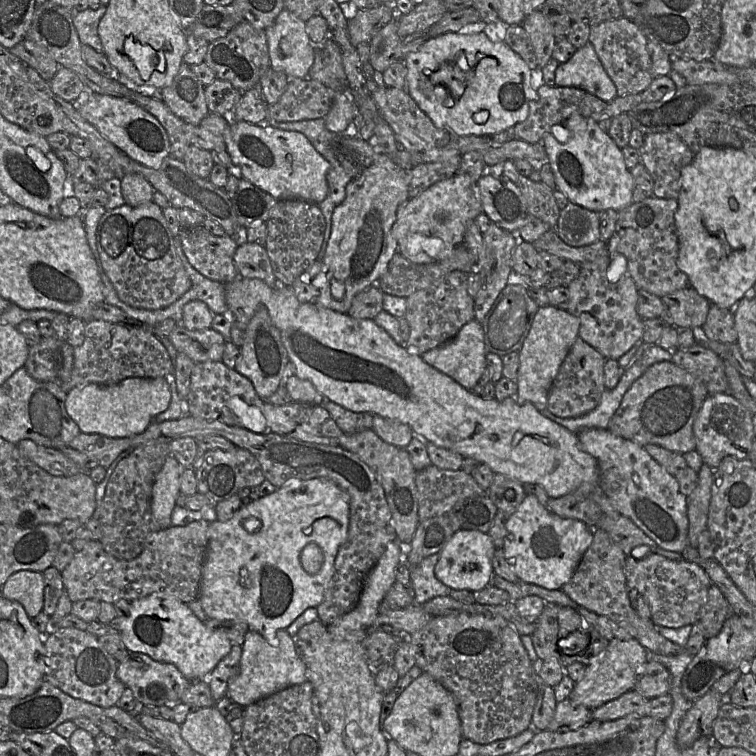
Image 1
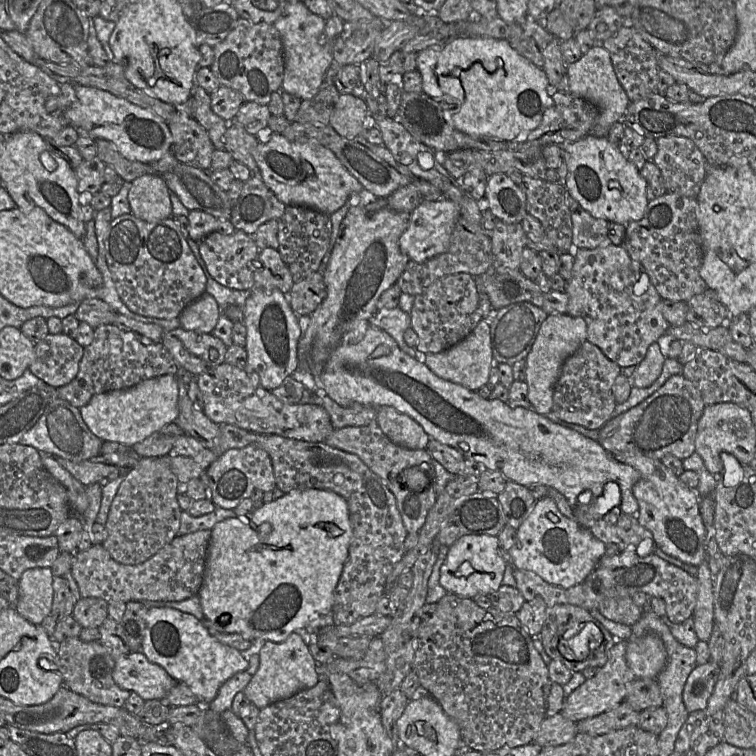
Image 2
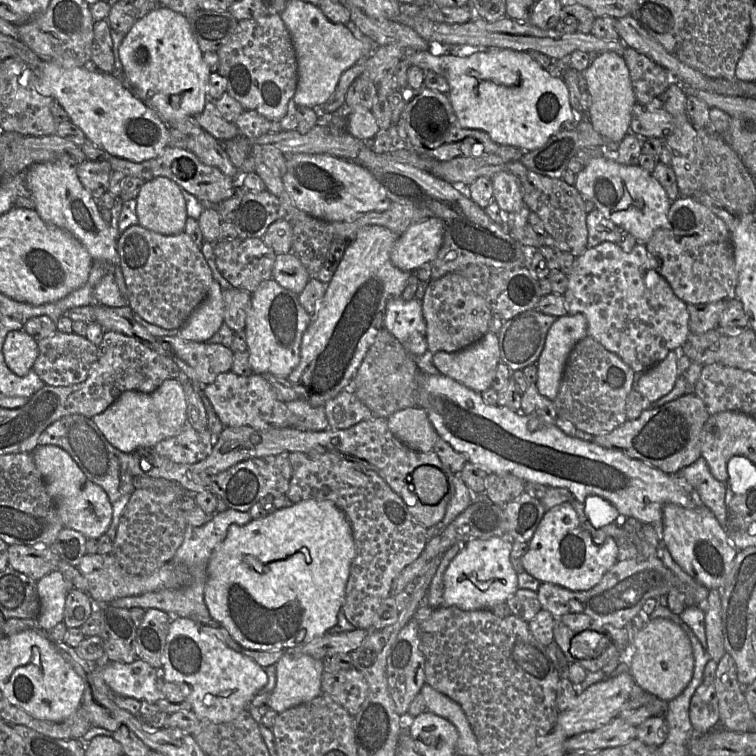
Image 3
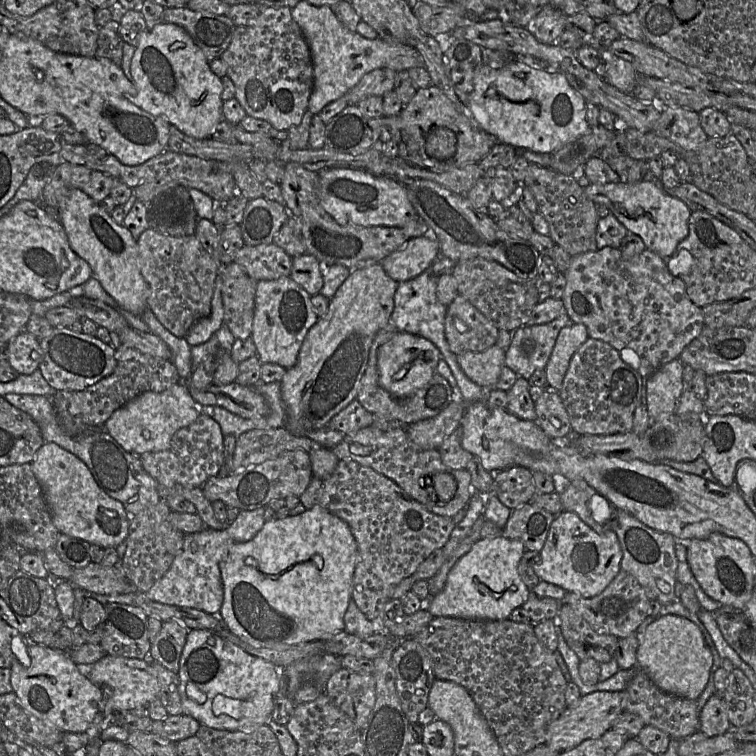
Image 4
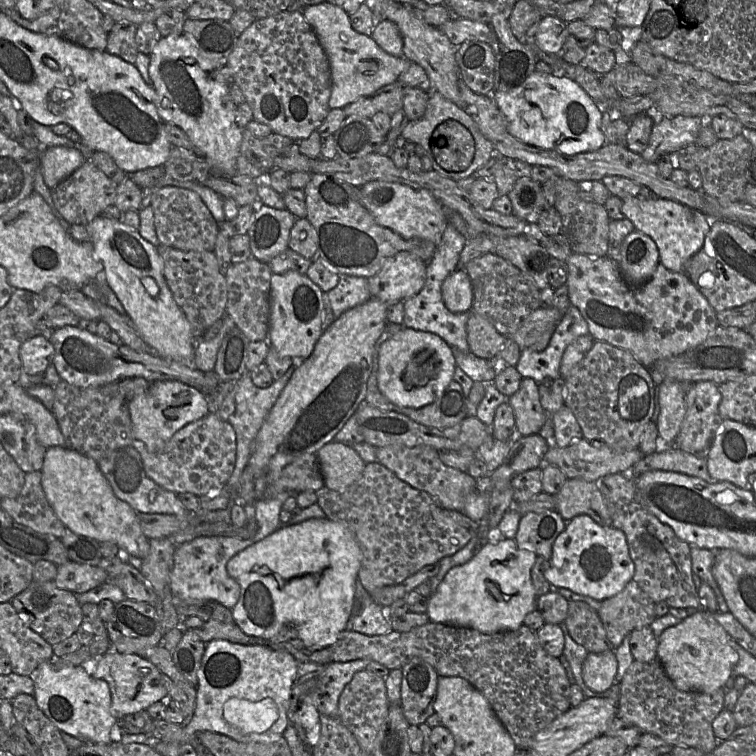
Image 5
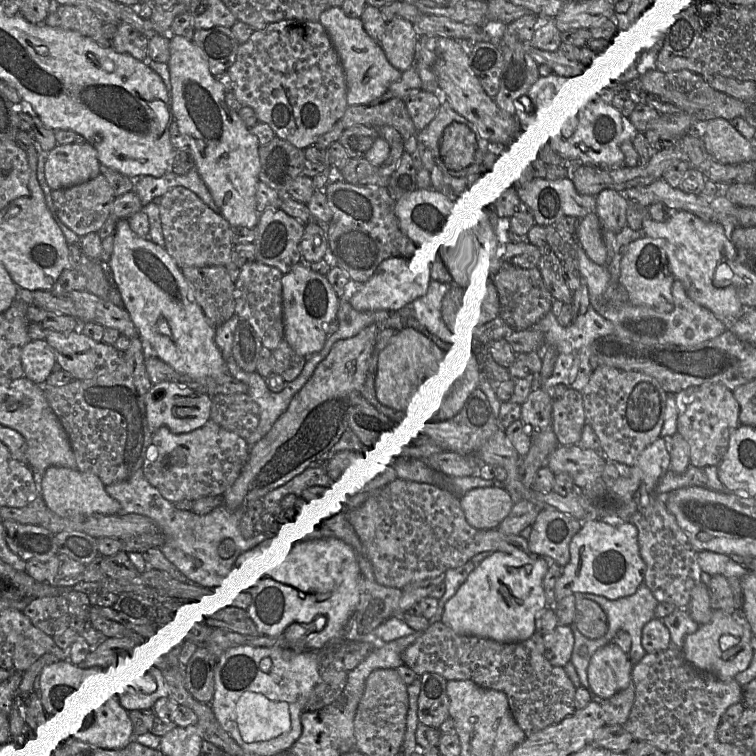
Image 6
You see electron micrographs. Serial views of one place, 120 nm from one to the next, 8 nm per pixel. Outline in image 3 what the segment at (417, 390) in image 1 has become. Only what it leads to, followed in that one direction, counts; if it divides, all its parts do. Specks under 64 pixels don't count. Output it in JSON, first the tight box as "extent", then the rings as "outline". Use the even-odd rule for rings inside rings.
{"extent":[420,374,704,526],"outline":[[[442,374],[424,375],[423,386],[420,392],[420,406],[421,408],[426,410],[428,418],[432,423],[433,427],[435,428],[435,430],[437,431],[439,437],[445,440],[447,443],[449,443],[457,452],[464,454],[468,461],[486,471],[487,474],[508,473],[522,479],[526,483],[534,482],[545,485],[547,487],[565,488],[572,493],[572,495],[575,497],[577,501],[583,503],[583,505],[588,496],[597,495],[611,503],[616,508],[619,514],[635,518],[643,523],[651,524],[654,526],[662,525],[663,508],[667,504],[677,504],[684,507],[695,507],[696,505],[704,505],[695,503],[694,489],[692,487],[689,487],[687,484],[683,483],[682,480],[675,477],[675,475],[669,475],[667,473],[664,473],[663,471],[652,466],[649,466],[648,464],[642,461],[632,459],[620,451],[604,448],[592,441],[585,441],[575,437],[568,436],[563,431],[561,431],[557,427],[557,425],[547,424],[534,415],[525,415],[521,412],[514,411],[508,407],[490,405],[484,401],[480,393]]]}

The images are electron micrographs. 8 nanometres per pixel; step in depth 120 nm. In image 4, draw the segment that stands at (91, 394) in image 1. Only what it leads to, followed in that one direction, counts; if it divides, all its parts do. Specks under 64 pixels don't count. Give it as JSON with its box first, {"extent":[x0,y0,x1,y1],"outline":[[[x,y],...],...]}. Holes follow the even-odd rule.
{"extent":[103,381,202,456],"outline":[[[180,381],[162,392],[139,394],[115,410],[104,423],[103,429],[126,451],[140,456],[145,452],[166,449],[176,431],[193,423],[201,412],[202,408],[191,396],[188,385]]]}

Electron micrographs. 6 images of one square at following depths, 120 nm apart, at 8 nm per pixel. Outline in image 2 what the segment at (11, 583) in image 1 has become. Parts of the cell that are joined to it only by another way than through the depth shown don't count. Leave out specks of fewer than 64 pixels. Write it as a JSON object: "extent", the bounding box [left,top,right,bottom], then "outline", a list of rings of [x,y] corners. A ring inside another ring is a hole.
{"extent":[16,567,53,625],"outline":[[[50,567],[30,568],[23,572],[18,580],[19,597],[16,611],[33,624],[41,625],[43,619],[51,614],[53,603],[53,578]]]}

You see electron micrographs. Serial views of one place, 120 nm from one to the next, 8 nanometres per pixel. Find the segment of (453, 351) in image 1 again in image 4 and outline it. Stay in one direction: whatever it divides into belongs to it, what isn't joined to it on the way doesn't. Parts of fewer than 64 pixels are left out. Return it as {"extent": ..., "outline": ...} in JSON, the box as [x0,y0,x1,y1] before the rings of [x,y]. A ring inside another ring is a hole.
{"extent":[457,344,505,388],"outline":[[[495,344],[484,351],[458,354],[457,362],[471,381],[485,388],[495,388],[505,366],[505,351]]]}

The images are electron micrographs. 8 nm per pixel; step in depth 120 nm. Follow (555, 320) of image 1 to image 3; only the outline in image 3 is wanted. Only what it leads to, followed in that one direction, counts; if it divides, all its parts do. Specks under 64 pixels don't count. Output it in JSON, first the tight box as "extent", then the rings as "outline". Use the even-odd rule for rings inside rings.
{"extent":[536,314,588,401],"outline":[[[567,314],[552,324],[536,363],[536,387],[541,395],[551,401],[556,399],[568,357],[574,346],[587,336],[588,323],[582,314]]]}

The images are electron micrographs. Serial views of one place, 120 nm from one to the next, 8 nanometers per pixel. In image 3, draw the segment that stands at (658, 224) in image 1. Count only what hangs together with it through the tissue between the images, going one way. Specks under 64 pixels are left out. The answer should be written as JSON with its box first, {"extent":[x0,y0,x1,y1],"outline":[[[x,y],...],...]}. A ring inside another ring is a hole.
{"extent":[645,196,738,304],"outline":[[[680,196],[672,201],[667,223],[645,244],[650,255],[659,262],[659,273],[674,294],[686,304],[707,304],[735,298],[738,281],[730,231],[726,223],[692,196]]]}

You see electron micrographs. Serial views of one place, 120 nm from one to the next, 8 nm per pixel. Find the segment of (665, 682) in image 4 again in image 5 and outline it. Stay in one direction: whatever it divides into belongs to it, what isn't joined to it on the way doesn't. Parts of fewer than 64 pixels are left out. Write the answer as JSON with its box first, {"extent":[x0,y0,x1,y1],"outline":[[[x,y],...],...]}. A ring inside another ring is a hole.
{"extent":[658,609,739,694],"outline":[[[699,609],[662,632],[658,637],[658,660],[677,689],[711,694],[730,682],[739,660],[739,654],[730,645],[730,640],[733,639],[710,611]]]}

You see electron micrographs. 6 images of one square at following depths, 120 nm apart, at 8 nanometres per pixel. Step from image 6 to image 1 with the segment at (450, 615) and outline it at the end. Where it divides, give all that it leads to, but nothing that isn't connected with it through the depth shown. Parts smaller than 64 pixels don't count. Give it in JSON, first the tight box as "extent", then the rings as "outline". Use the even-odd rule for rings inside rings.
{"extent":[435,530,495,592],"outline":[[[458,530],[440,551],[440,558],[435,566],[435,575],[451,589],[467,589],[472,592],[482,590],[491,584],[494,576],[492,558],[495,549],[488,533],[478,530]]]}

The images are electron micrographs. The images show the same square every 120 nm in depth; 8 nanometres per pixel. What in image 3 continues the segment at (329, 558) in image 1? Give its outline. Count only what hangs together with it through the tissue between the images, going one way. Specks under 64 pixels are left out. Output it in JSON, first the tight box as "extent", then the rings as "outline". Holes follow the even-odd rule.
{"extent":[204,500,356,650],"outline":[[[306,500],[277,509],[261,519],[246,525],[231,524],[221,545],[212,553],[207,565],[204,601],[211,619],[221,624],[240,646],[251,650],[288,650],[321,637],[337,624],[337,616],[345,600],[345,590],[350,568],[356,555],[356,545],[351,524],[345,513],[329,500]]]}

